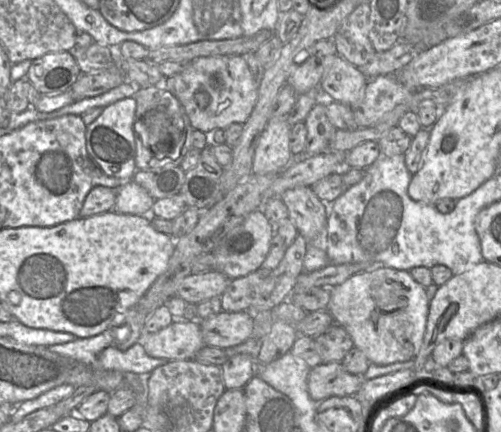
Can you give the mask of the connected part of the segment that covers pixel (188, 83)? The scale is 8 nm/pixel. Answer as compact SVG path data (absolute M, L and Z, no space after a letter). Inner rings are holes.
M240 55L196 58L191 61L190 66L183 72L165 78L162 85L179 100L193 129L202 131L208 136L216 129L225 130L232 123L244 124L250 117L258 99L259 84L254 79L246 60ZM197 91L206 91L210 95L210 103L206 108L201 108L196 103L194 95Z

